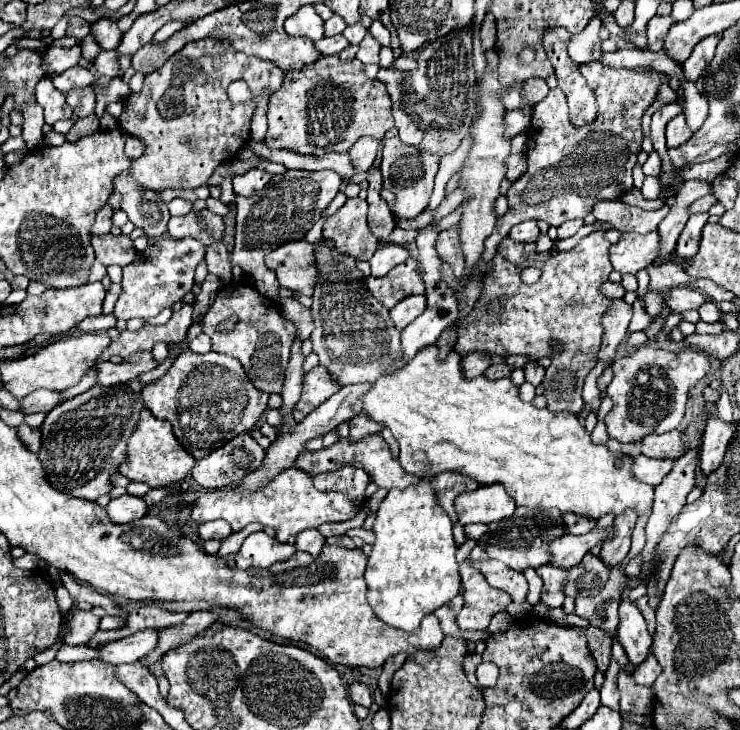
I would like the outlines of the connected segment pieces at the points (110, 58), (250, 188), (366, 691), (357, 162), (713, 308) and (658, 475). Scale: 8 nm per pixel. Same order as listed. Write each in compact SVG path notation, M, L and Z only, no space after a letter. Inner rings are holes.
M102 50L98 54L98 58L94 60L94 70L108 76L108 78L122 78L120 74L120 62L118 62L118 54L114 50Z
M260 168L250 170L242 176L234 176L234 192L240 196L252 196L252 194L260 192L268 184L270 178L272 178L272 174L268 174L266 170L260 170Z
M352 682L348 692L350 692L350 698L352 698L354 704L362 704L362 706L370 706L372 704L372 692L370 692L370 688L366 684Z
M360 138L360 140L348 150L350 162L352 162L352 166L354 166L356 172L366 172L366 170L370 170L370 166L374 164L374 158L376 158L378 144L380 144L380 140Z
M704 302L700 308L698 308L698 312L700 312L700 318L704 320L704 322L716 322L716 320L720 320L720 316L722 316L722 312L720 312L720 308L714 304L714 302Z
M636 456L632 464L632 476L650 486L658 486L672 466L674 466L674 460L654 460L646 456Z

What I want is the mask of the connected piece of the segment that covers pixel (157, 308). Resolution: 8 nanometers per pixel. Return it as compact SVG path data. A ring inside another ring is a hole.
M162 238L150 244L144 252L138 252L136 260L124 268L122 294L116 302L114 316L118 320L130 320L136 316L148 320L150 316L156 316L164 308L170 308L186 292L192 290L194 270L202 262L204 252L206 248L202 246L202 242L196 242L194 238L184 238L184 240Z

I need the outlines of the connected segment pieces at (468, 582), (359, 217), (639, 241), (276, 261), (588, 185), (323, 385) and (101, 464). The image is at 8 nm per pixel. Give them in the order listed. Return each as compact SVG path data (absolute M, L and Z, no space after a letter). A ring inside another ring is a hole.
M468 562L460 564L460 576L462 584L466 588L464 592L464 608L458 614L458 626L462 630L486 630L492 616L498 612L506 612L506 606L512 602L512 598L492 586L488 586L486 578L468 566Z
M352 198L324 222L324 238L334 240L342 254L354 256L356 260L370 260L378 250L378 240L366 224L366 210L368 204L364 200Z
M652 230L648 234L622 234L616 244L610 246L610 262L620 274L636 274L650 266L660 254L660 234Z
M306 240L286 242L266 256L266 266L276 272L282 288L312 296L312 290L316 286L316 250L312 246L314 244L308 244Z
M590 62L582 66L582 72L588 80L588 86L594 90L598 100L598 116L590 126L584 128L572 128L568 122L568 106L564 92L560 88L550 90L550 94L538 102L532 110L532 124L528 130L528 144L526 144L526 172L510 186L506 198L508 198L508 212L496 220L494 232L484 242L484 254L482 260L490 262L496 254L496 248L510 228L514 224L520 224L524 220L544 220L550 226L560 226L566 220L572 218L584 218L594 202L598 200L616 200L626 190L632 188L632 168L636 164L636 156L642 150L642 130L640 120L646 108L656 100L660 78L658 74L650 72L634 72L626 68L610 68L602 62Z
M314 366L310 372L304 374L302 380L302 396L294 406L294 420L304 420L312 410L316 410L324 400L340 390L340 384L324 366Z
M132 380L120 386L94 386L48 412L42 424L42 448L38 456L50 484L60 492L88 500L108 494L112 490L110 474L126 462L128 438L144 408L142 384L140 380Z

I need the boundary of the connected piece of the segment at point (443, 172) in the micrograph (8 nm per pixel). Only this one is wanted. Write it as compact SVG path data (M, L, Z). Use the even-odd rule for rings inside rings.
M468 132L466 138L462 140L460 148L458 148L454 154L442 158L440 170L438 170L438 174L436 174L436 186L434 186L434 192L432 192L432 198L430 198L428 208L438 208L438 204L444 200L444 196L446 196L446 194L444 194L444 192L446 192L446 182L450 180L452 174L456 174L456 172L462 168L466 156L468 156L468 152L470 152L472 142L474 142L474 138L472 138L472 134Z

